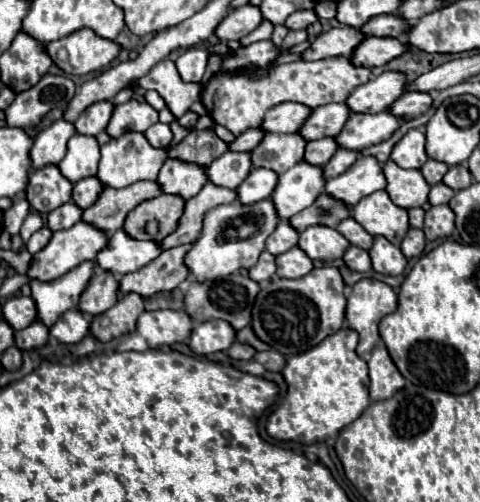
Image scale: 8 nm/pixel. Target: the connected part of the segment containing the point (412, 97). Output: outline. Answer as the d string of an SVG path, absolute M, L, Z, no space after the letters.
M407 91L405 95L401 95L401 99L397 99L397 103L393 103L391 113L405 119L405 117L419 117L425 111L429 111L429 107L433 105L433 97L429 93L423 91Z

